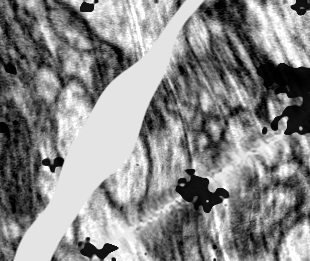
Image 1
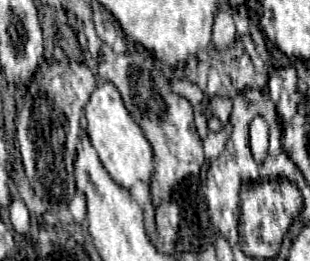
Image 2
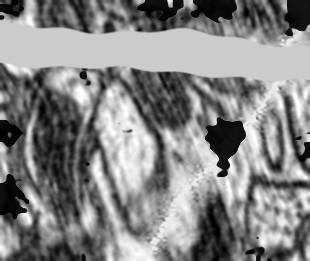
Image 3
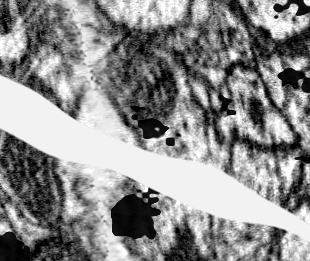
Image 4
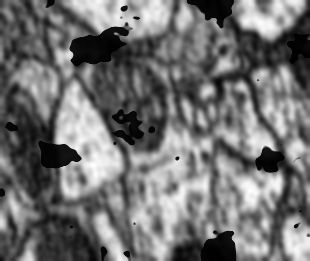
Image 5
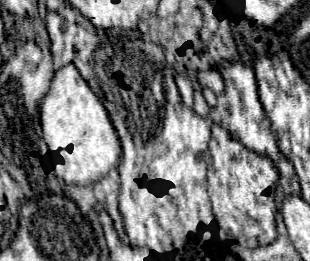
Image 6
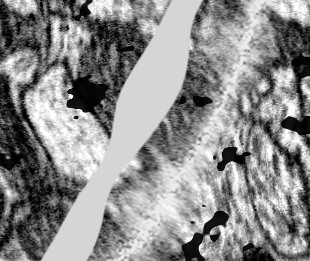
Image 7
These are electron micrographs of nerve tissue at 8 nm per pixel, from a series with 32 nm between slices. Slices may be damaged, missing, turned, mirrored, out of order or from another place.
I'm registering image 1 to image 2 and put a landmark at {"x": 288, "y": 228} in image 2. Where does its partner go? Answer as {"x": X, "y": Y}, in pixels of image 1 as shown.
{"x": 281, "y": 222}

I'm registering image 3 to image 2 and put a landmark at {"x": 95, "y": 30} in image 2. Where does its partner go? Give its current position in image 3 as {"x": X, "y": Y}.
{"x": 102, "y": 5}

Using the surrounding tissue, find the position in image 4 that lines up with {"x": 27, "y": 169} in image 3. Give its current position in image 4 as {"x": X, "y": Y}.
{"x": 5, "y": 191}

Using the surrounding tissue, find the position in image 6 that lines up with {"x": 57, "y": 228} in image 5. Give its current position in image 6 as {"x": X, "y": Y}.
{"x": 53, "y": 213}

